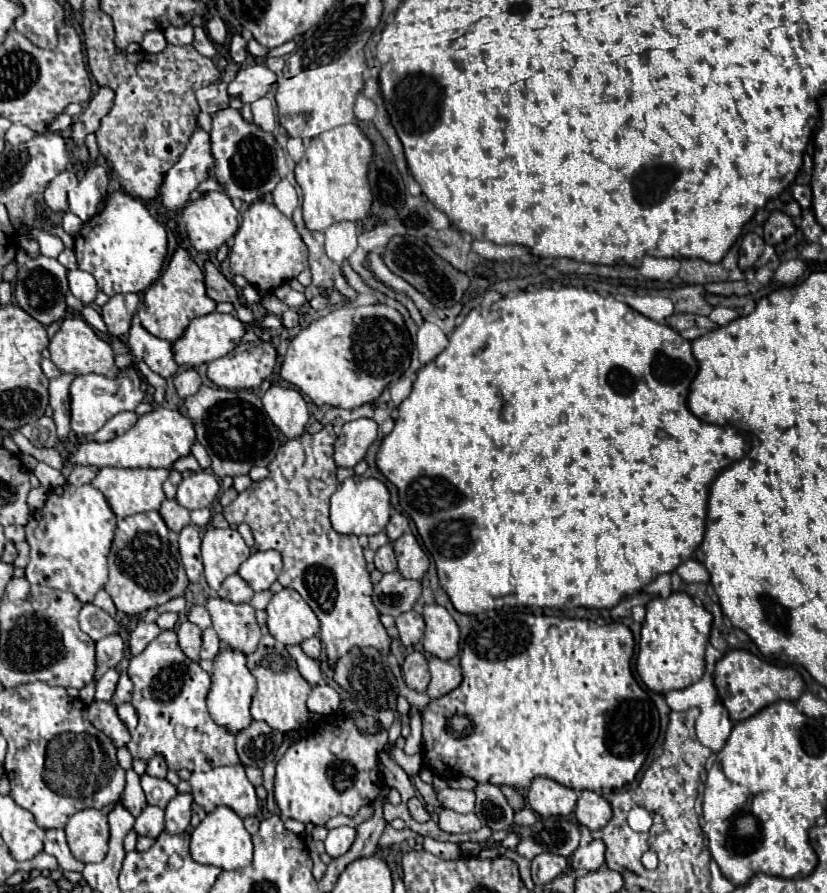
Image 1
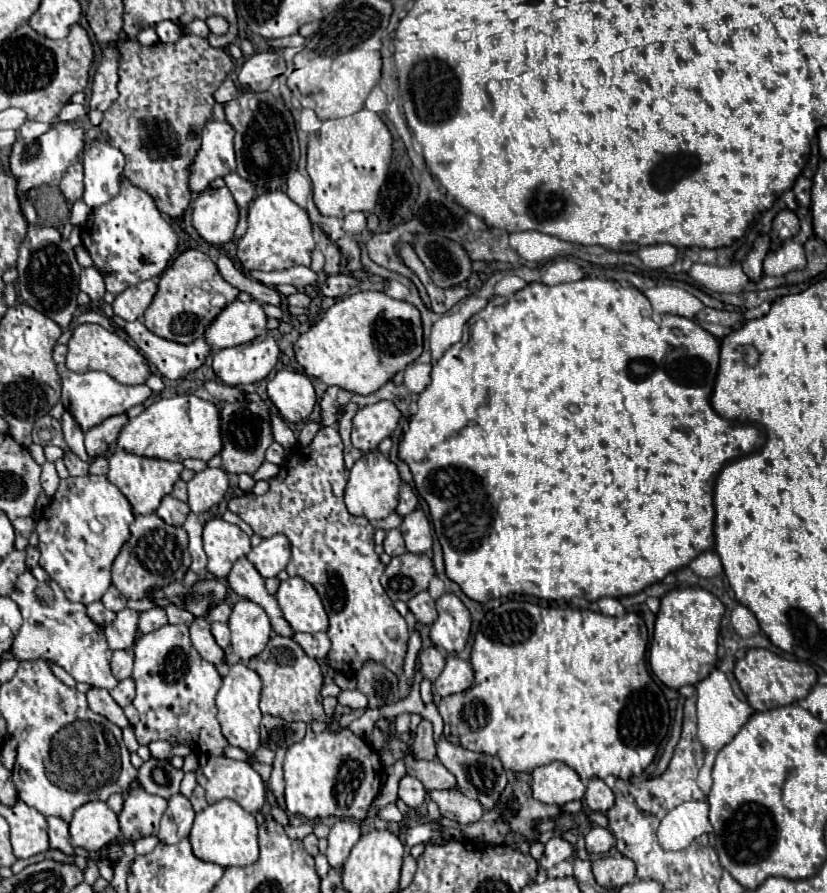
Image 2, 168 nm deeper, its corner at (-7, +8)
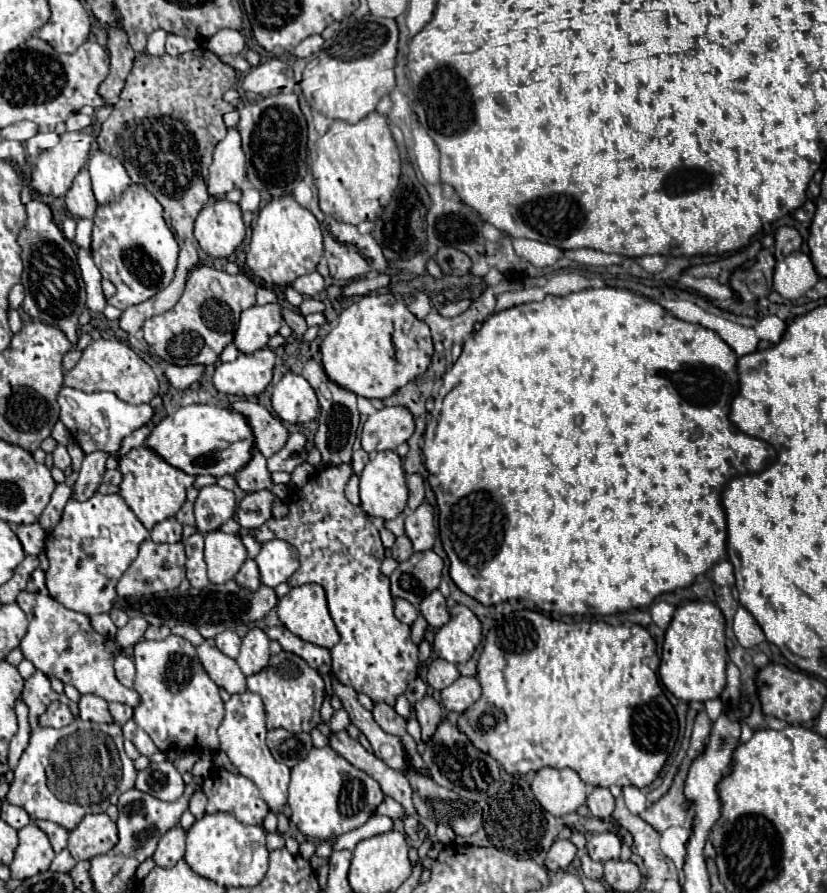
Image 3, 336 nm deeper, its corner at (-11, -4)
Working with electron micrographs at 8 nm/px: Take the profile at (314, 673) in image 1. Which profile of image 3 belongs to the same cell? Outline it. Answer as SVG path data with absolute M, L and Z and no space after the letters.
M246 560L244 566L240 568L240 572L236 574L236 584L250 590L250 592L256 592L260 588L260 572L258 572L258 566L254 560Z

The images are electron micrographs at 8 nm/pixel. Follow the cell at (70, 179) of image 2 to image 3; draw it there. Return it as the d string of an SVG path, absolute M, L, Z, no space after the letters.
M82 168L78 172L72 188L66 192L66 206L68 206L68 212L76 218L92 218L94 216L98 204L94 200L92 184L90 184L90 176L88 176L86 168Z

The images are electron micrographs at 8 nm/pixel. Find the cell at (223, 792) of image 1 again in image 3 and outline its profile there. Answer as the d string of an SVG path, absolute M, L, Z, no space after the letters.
M228 770L212 772L210 786L204 782L202 790L208 796L208 808L206 808L208 814L230 812L244 824L262 826L262 820L270 812L256 784Z

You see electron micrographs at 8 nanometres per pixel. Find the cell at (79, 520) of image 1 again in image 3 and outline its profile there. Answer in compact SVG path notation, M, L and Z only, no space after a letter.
M96 492L92 498L80 502L70 498L62 520L46 534L46 556L48 556L48 570L46 570L46 588L54 600L64 604L74 612L82 612L86 616L110 612L116 600L116 582L138 556L138 546L150 536L150 532L142 526L130 506L118 494L100 494Z

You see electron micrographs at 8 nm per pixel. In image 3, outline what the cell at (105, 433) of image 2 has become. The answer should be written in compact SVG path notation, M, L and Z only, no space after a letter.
M102 450L86 454L86 458L82 462L80 476L76 480L76 486L72 488L72 494L76 500L88 500L96 492L98 484L102 482L102 476L106 472L108 458L110 458L110 454L102 452Z

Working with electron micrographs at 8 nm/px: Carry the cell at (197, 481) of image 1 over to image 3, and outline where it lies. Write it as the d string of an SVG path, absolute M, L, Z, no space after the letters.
M218 484L202 488L194 502L198 532L206 534L218 530L220 524L224 524L228 518L234 516L234 510L236 510L236 496L232 490L220 488Z

